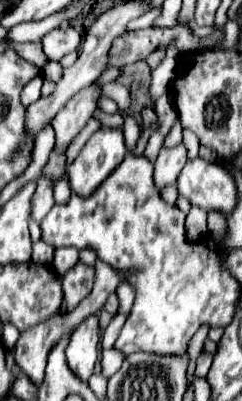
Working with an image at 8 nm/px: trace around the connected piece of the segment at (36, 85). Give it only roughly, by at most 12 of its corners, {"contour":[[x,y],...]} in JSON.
{"contour":[[37,75],[21,91],[21,103],[29,107],[41,97],[43,77]]}

